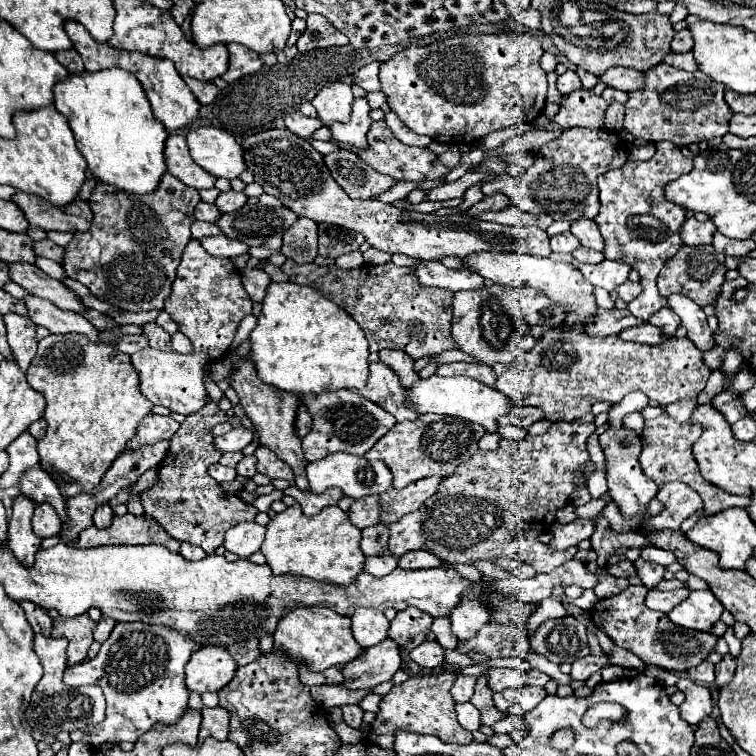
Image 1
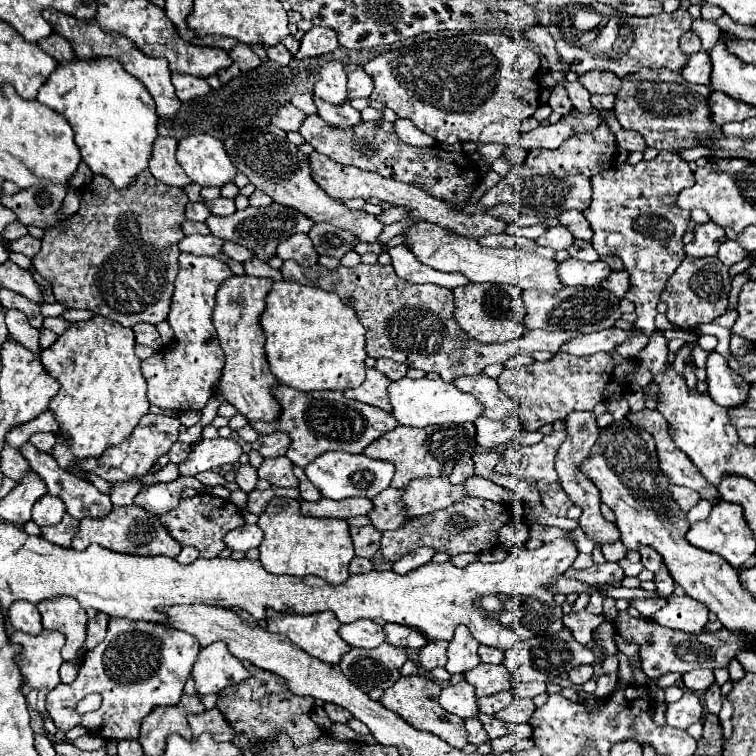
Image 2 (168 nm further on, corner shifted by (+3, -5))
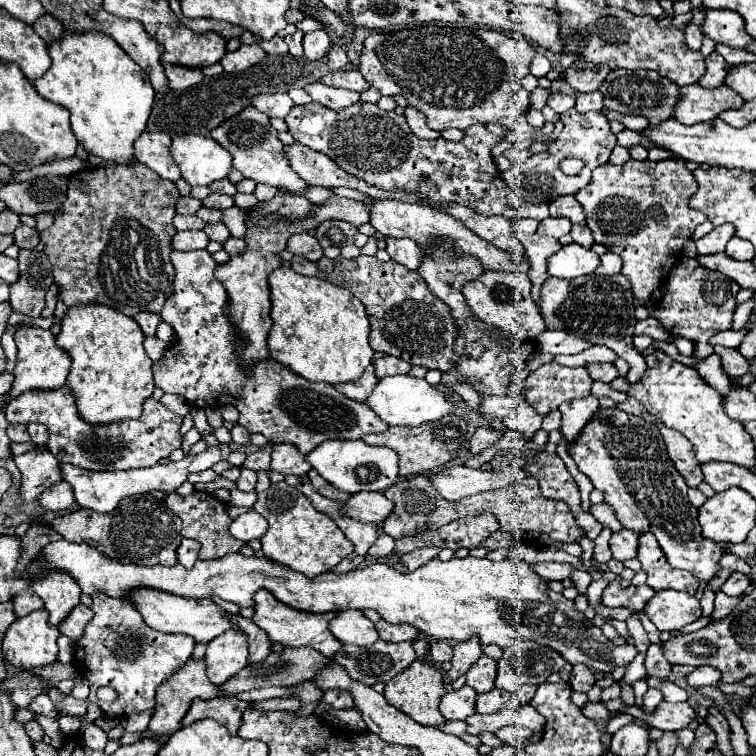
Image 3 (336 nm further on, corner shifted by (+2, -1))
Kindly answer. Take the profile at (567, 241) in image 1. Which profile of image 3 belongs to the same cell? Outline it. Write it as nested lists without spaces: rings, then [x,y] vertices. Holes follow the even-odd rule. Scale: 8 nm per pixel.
[[[547,217],[539,223],[539,235],[551,235],[555,239],[567,235],[571,231],[571,221],[567,217]]]

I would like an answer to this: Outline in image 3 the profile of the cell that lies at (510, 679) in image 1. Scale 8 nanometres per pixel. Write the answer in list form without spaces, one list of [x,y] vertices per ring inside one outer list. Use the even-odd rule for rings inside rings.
[[[481,655],[479,661],[465,675],[467,677],[467,685],[471,689],[475,689],[477,693],[487,693],[487,691],[491,691],[495,687],[493,685],[495,675],[497,675],[495,671],[497,671],[497,661],[487,657],[487,655]]]

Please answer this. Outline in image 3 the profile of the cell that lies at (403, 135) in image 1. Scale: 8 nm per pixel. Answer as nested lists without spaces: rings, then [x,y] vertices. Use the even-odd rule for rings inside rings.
[[[407,107],[407,109],[405,109],[405,117],[407,117],[407,123],[409,123],[411,131],[413,131],[417,137],[421,137],[421,139],[437,139],[437,137],[439,137],[437,131],[433,131],[433,129],[427,127],[425,115],[423,115],[421,111],[417,111],[415,107]]]

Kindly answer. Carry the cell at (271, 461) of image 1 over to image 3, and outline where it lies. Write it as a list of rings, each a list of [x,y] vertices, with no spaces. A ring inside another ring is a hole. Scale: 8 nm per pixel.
[[[279,443],[273,445],[273,455],[271,455],[271,469],[281,471],[285,475],[305,475],[311,465],[305,461],[305,457],[299,453],[299,449],[291,443]]]

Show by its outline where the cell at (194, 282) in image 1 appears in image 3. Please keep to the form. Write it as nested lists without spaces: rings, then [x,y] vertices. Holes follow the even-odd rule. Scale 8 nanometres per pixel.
[[[205,249],[185,253],[171,251],[171,263],[175,267],[173,293],[169,295],[169,301],[165,301],[161,309],[161,319],[173,327],[173,331],[177,333],[177,341],[169,347],[169,351],[161,361],[153,363],[153,375],[157,387],[161,387],[165,393],[183,395],[191,407],[199,409],[235,405],[239,411],[239,425],[245,427],[249,433],[261,433],[269,439],[269,443],[293,443],[299,447],[299,453],[303,455],[311,453],[317,445],[321,445],[327,439],[361,439],[367,433],[383,433],[389,427],[365,403],[357,403],[345,397],[329,383],[307,381],[301,375],[293,373],[291,369],[277,363],[275,359],[265,359],[259,361],[259,365],[241,369],[237,357],[243,339],[237,335],[239,331],[229,319],[227,291],[213,275],[217,263]]]

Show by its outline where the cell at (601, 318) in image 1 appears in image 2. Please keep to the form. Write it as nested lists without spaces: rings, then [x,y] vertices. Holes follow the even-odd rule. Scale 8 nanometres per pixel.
[[[284,261],[280,267],[284,281],[294,281],[310,287],[320,287],[324,291],[336,293],[346,305],[350,305],[360,323],[366,327],[366,353],[368,357],[380,359],[388,357],[392,361],[404,363],[422,371],[436,371],[444,381],[460,375],[478,375],[490,363],[506,363],[516,353],[534,353],[558,349],[570,339],[578,337],[582,331],[530,331],[524,337],[506,341],[504,345],[476,345],[466,333],[456,325],[454,319],[454,295],[450,289],[440,285],[412,285],[400,279],[392,265],[356,265],[352,269],[338,267],[326,269],[322,265],[300,267],[296,261]]]

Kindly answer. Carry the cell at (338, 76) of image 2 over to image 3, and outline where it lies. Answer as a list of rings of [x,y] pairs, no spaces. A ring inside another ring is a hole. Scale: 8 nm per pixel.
[[[331,45],[329,53],[327,53],[327,59],[329,59],[329,69],[331,71],[341,71],[349,63],[347,53],[345,53],[345,49],[341,45]]]

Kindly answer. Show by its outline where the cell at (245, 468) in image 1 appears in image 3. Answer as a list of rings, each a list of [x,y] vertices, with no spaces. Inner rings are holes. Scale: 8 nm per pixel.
[[[241,469],[241,477],[237,479],[235,485],[239,491],[253,491],[255,483],[257,483],[257,473],[249,471],[249,469]]]

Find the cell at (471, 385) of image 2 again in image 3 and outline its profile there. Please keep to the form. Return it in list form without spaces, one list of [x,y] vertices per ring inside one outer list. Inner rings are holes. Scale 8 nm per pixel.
[[[511,383],[509,393],[505,397],[481,397],[481,409],[499,421],[505,423],[507,429],[515,429],[521,433],[523,441],[531,441],[533,435],[541,429],[543,417],[527,403],[523,393],[523,383]]]

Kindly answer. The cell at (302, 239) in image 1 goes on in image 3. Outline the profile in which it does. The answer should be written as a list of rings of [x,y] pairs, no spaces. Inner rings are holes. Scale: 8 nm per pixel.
[[[299,233],[299,235],[291,235],[287,241],[287,249],[293,255],[301,255],[307,257],[309,261],[319,261],[323,257],[323,247],[315,241],[313,235],[309,233]]]

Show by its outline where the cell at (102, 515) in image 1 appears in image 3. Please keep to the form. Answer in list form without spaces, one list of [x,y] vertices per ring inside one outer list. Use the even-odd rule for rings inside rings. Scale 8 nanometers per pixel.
[[[23,423],[9,425],[9,427],[7,427],[7,435],[9,435],[9,439],[15,441],[15,443],[27,443],[27,441],[31,441],[31,437],[29,437],[29,433],[27,433],[27,425],[23,425]]]

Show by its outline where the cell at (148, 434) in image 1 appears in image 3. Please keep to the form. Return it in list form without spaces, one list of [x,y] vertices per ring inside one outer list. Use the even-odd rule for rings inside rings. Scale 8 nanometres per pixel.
[[[67,385],[49,391],[25,391],[11,399],[5,407],[9,423],[45,423],[49,430],[47,448],[63,463],[73,463],[91,471],[127,471],[139,467],[153,467],[159,459],[169,457],[181,447],[181,415],[169,411],[161,401],[149,397],[143,405],[141,419],[123,419],[105,425],[91,425],[81,419],[75,397]]]

